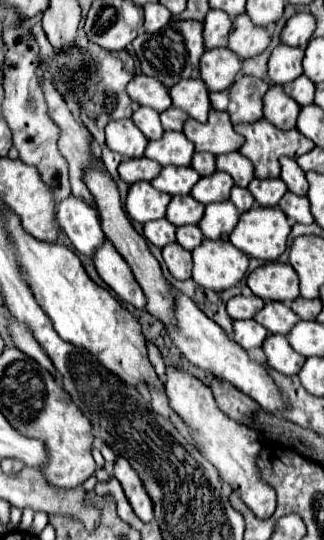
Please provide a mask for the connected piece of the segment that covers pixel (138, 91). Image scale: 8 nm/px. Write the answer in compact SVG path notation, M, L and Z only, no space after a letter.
M143 74L135 76L129 82L127 92L129 92L133 102L137 102L139 106L155 108L157 112L165 112L171 106L169 90L161 82L157 82L155 78L149 78L149 76L143 76Z

